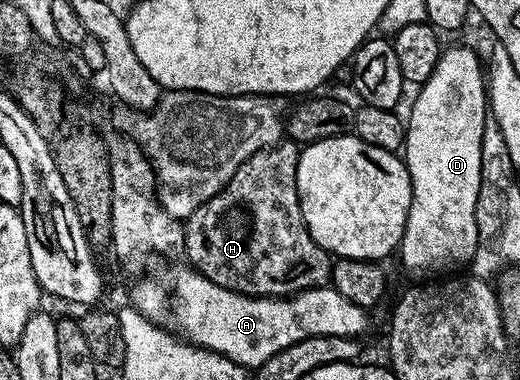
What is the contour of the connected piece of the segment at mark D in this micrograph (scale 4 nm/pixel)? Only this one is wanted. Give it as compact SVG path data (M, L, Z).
M450 48L443 51L442 56L436 62L436 70L426 80L425 84L417 89L418 97L410 108L410 120L406 124L406 143L404 145L404 163L410 175L410 209L406 219L406 229L402 235L400 253L402 252L402 264L414 276L418 278L442 278L447 274L457 273L465 269L471 263L474 251L478 244L476 226L476 204L480 194L481 182L481 139L484 138L484 128L488 117L488 80L484 75L484 64L478 61L478 56L470 48Z

